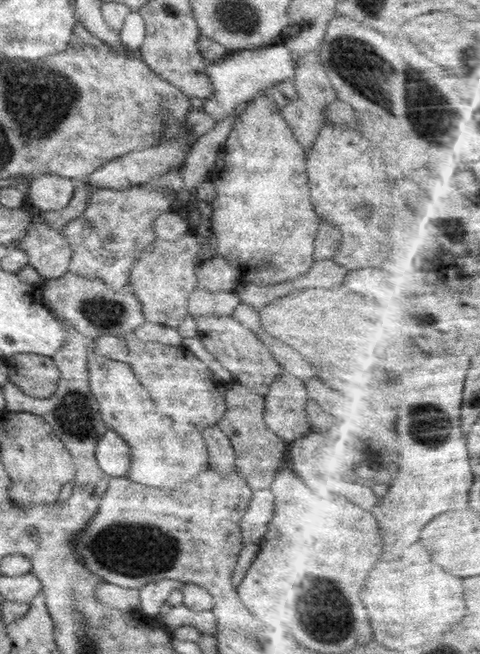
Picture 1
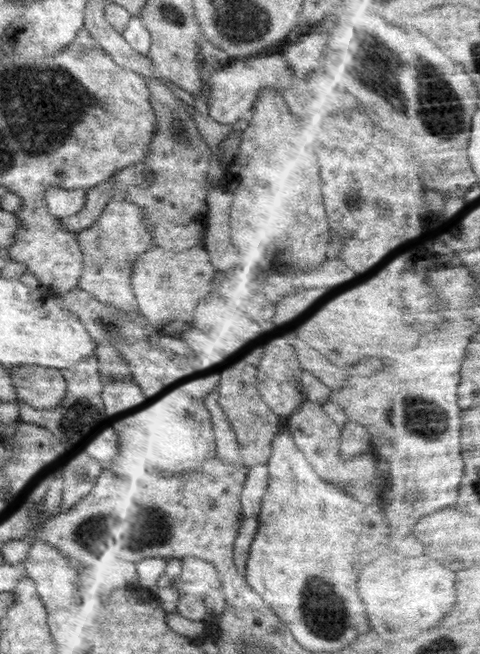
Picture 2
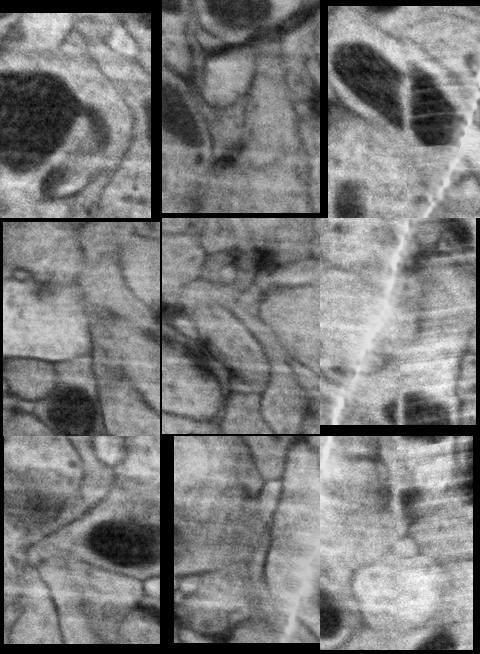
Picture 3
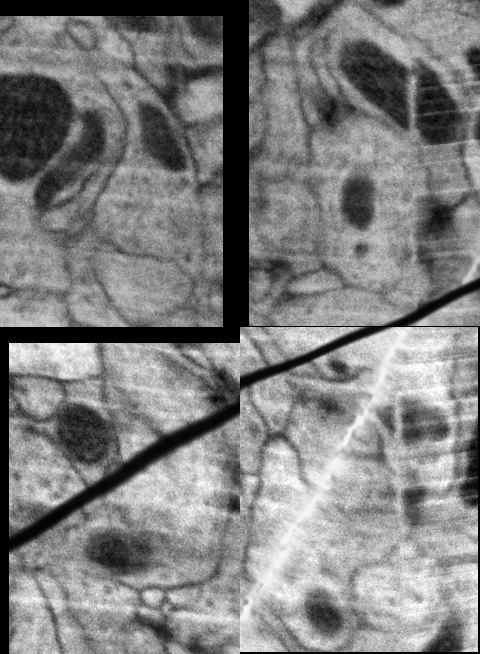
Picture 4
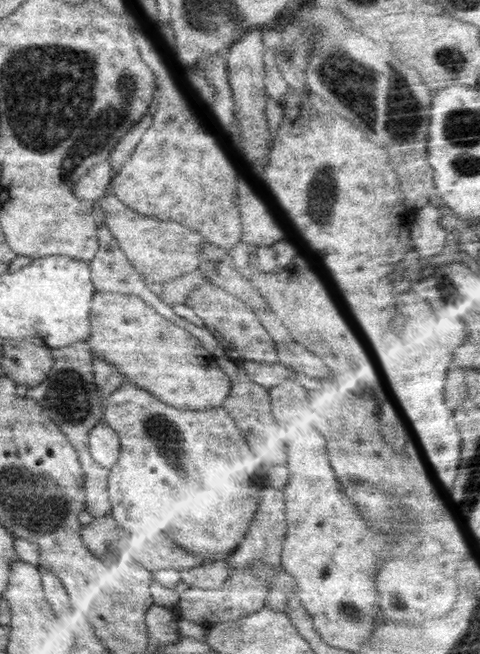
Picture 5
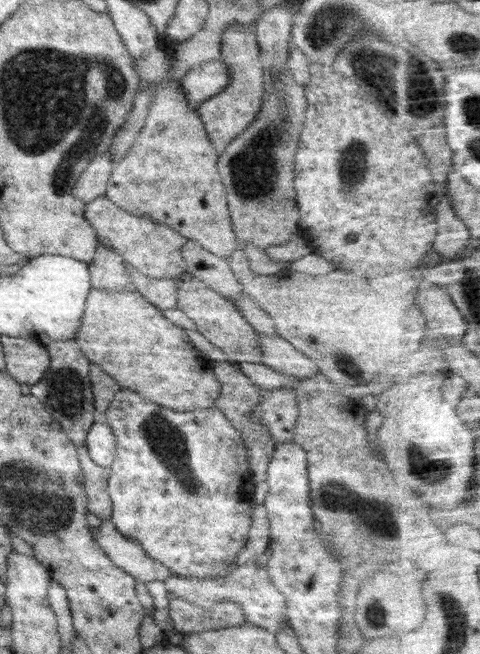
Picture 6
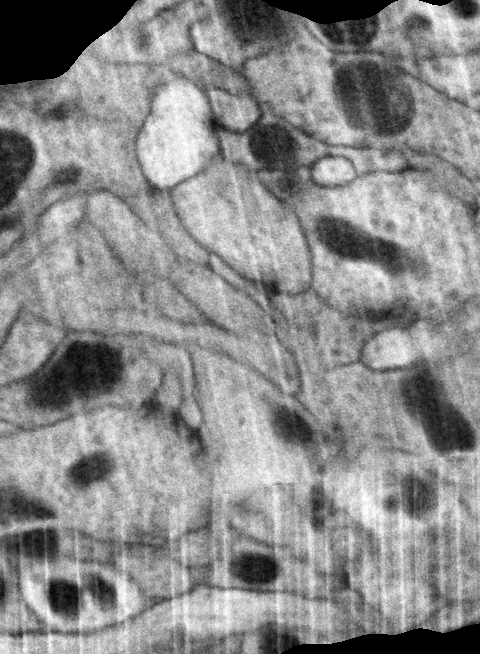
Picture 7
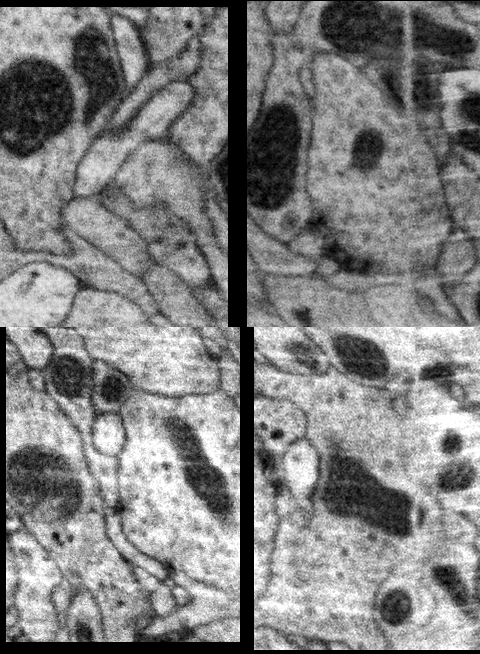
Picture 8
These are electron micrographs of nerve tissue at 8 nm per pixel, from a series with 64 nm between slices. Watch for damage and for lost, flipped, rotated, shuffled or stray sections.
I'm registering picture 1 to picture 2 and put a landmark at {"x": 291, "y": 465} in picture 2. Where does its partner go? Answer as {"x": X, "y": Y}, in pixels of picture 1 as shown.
{"x": 294, "y": 490}

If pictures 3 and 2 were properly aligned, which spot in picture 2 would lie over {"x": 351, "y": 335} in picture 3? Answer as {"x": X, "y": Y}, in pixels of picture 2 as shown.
{"x": 349, "y": 317}

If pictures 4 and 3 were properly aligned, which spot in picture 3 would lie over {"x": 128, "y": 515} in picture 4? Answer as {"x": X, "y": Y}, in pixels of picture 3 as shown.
{"x": 133, "y": 510}

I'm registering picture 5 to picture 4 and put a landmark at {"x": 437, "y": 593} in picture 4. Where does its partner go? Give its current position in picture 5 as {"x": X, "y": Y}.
{"x": 464, "y": 587}

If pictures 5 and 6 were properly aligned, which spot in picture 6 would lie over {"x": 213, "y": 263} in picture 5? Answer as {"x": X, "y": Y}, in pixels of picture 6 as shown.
{"x": 205, "y": 266}

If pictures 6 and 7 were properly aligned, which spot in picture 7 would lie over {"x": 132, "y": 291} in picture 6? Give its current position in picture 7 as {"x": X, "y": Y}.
{"x": 186, "y": 226}

